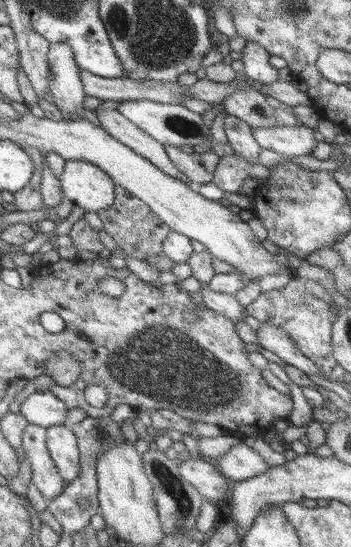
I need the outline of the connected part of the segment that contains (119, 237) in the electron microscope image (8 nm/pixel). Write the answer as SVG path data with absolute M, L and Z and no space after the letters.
M118 186L118 200L110 210L99 212L104 222L104 229L111 235L116 244L122 248L127 255L134 256L142 261L154 265L161 271L169 272L177 266L167 253L164 244L170 238L173 229L165 224L165 221L139 197L133 196L129 190Z

